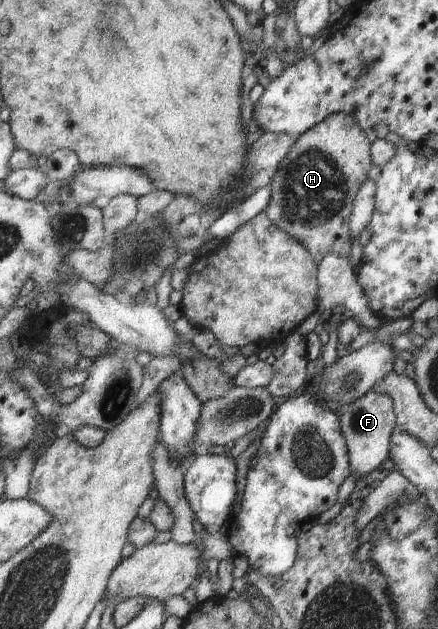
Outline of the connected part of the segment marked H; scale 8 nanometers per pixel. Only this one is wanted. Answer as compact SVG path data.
M343 113L326 116L296 136L287 156L280 160L268 184L267 220L302 244L315 266L325 254L337 254L347 259L351 204L371 165L370 144L353 116Z

